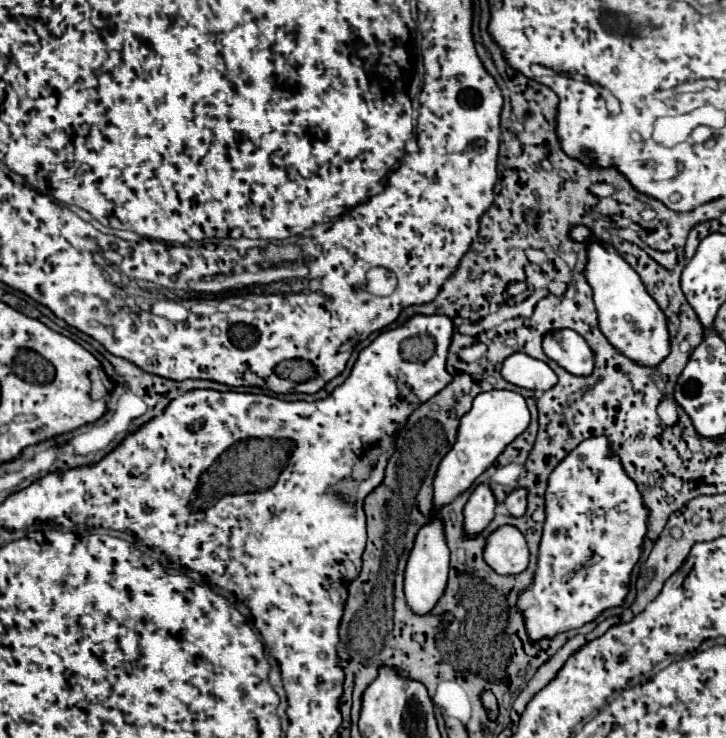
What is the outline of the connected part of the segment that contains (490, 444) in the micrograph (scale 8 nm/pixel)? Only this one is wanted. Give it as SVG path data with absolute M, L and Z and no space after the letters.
M510 390L480 392L472 402L470 412L466 412L460 420L454 446L438 464L434 476L434 508L440 510L442 506L458 498L462 492L466 492L474 484L474 480L498 458L506 444L520 436L528 428L528 424L530 412L524 396Z

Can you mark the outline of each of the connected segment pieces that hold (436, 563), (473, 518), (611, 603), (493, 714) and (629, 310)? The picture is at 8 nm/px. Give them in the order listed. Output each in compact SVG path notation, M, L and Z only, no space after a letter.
M434 516L430 522L426 522L414 540L414 546L408 556L406 572L404 572L404 594L406 602L416 614L428 614L430 608L438 602L442 596L442 588L446 586L448 578L448 546L446 546L446 536L444 536L444 520Z
M478 484L464 508L466 534L474 536L474 534L482 532L488 526L488 522L494 518L494 508L496 508L496 498L494 498L490 486Z
M546 512L538 566L530 584L534 604L530 608L520 608L530 644L544 638L552 640L572 628L582 628L594 622L604 610L624 604L630 592L630 574L642 556L642 544L648 534L648 514L650 512Z
M484 690L482 696L480 696L480 700L482 700L482 706L484 706L488 718L496 720L498 718L498 700L496 700L494 692L492 690Z
M574 226L568 232L570 240L584 244L586 248L586 266L584 276L594 292L594 304L598 310L598 326L602 334L614 344L622 354L630 356L638 364L654 368L670 352L668 328L664 312L658 308L654 298L646 292L636 270L616 252L612 244L592 238L592 232L586 226Z

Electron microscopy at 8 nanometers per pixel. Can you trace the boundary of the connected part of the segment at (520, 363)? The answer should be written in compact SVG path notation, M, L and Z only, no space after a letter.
M514 352L504 360L502 376L510 384L528 390L550 390L558 380L546 362L536 360L524 352Z

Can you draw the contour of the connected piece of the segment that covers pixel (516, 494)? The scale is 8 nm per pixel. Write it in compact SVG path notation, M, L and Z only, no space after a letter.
M516 488L516 490L504 500L504 504L506 504L506 508L508 508L508 512L510 512L512 516L522 516L522 514L526 512L526 506L528 506L526 496L528 496L526 488Z

